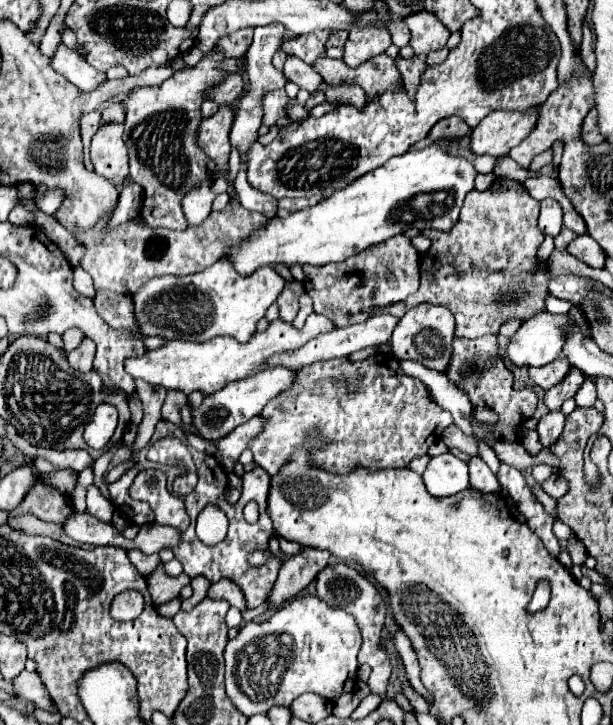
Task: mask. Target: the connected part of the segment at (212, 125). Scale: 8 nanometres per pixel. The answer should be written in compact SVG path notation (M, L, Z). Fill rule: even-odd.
M220 106L216 116L202 120L198 126L198 146L214 160L220 172L222 170L226 172L226 180L230 180L228 176L228 156L230 156L228 136L230 136L232 120L234 120L234 114L228 112L228 106Z

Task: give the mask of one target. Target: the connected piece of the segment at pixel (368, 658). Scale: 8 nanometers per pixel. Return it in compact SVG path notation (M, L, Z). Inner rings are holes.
M346 564L326 566L316 578L316 592L318 592L318 598L324 600L326 604L340 608L340 610L346 610L348 614L352 614L356 618L360 632L362 632L362 638L364 638L360 654L358 654L358 664L368 664L372 668L368 686L372 692L384 696L390 674L392 674L392 660L390 660L388 650L382 646L382 628L384 628L384 620L386 620L386 604L384 604L380 592L376 590L376 586L368 578L364 578L358 570L354 570Z

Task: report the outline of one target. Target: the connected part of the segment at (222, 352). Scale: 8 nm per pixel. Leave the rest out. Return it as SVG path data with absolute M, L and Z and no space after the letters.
M310 314L302 330L296 330L292 324L284 324L282 320L274 320L266 332L256 332L256 336L252 336L248 344L236 344L236 340L228 340L228 336L220 336L220 340L206 340L204 344L174 340L174 342L166 342L156 350L146 350L144 356L124 360L124 368L134 380L140 378L150 386L180 390L186 396L192 394L194 390L202 394L212 394L224 388L224 384L232 380L240 380L256 370L262 370L264 360L268 360L268 356L288 352L292 348L300 348L308 340L312 340L312 336L318 336L320 332L330 332L332 328L334 328L332 320L320 314Z

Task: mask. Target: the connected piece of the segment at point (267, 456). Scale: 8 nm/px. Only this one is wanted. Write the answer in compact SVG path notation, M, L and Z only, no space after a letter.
M374 354L374 358L368 358L364 362L350 362L348 358L344 358L310 364L308 368L296 372L292 390L288 388L280 392L264 406L260 414L266 420L264 430L256 438L252 438L248 448L254 454L254 462L260 464L268 474L276 474L280 470L290 452L304 442L312 426L318 426L330 442L326 452L314 454L316 464L324 466L328 472L350 472L356 464L364 466L369 472L376 472L384 468L406 468L412 458L424 456L428 446L436 442L436 438L453 424L451 414L428 398L426 386L418 378L404 374L400 362L388 354Z

